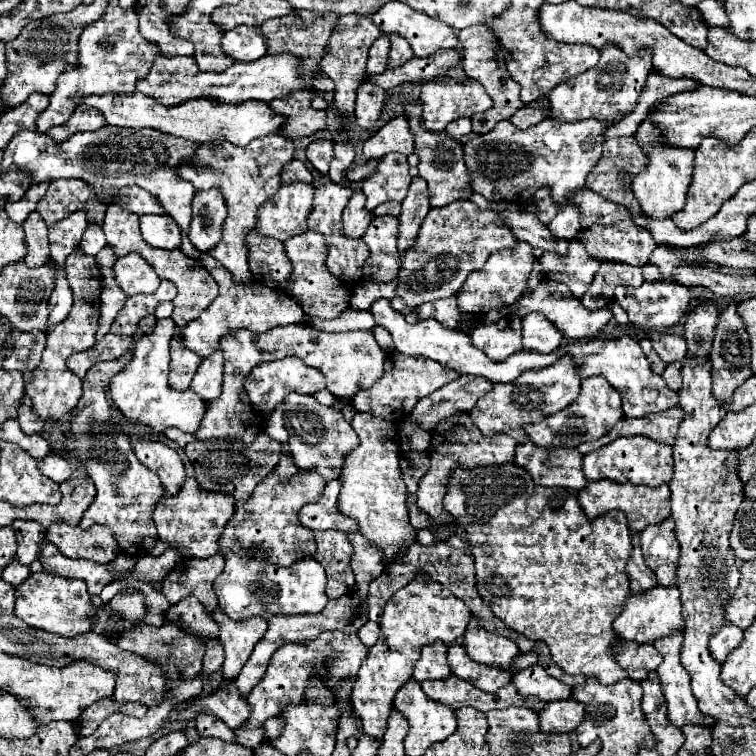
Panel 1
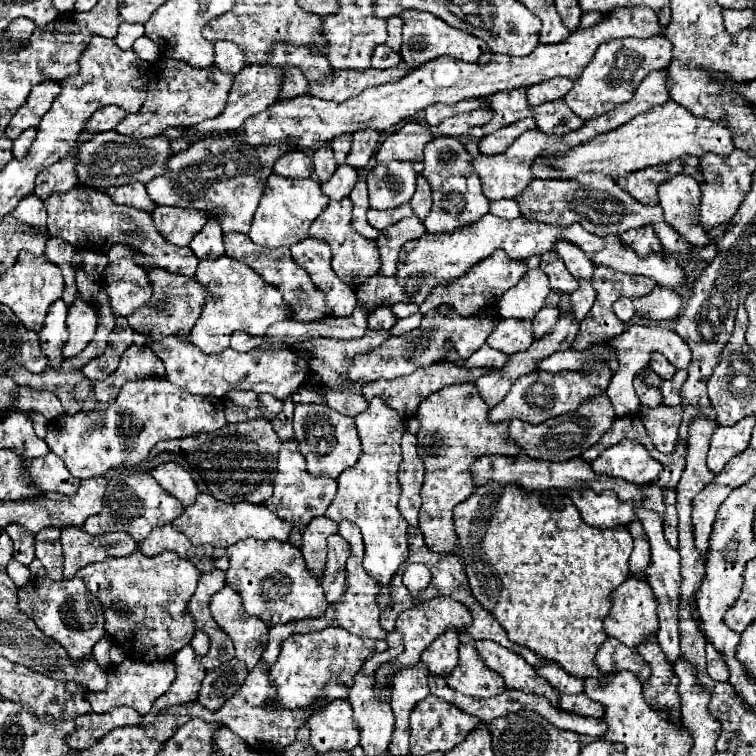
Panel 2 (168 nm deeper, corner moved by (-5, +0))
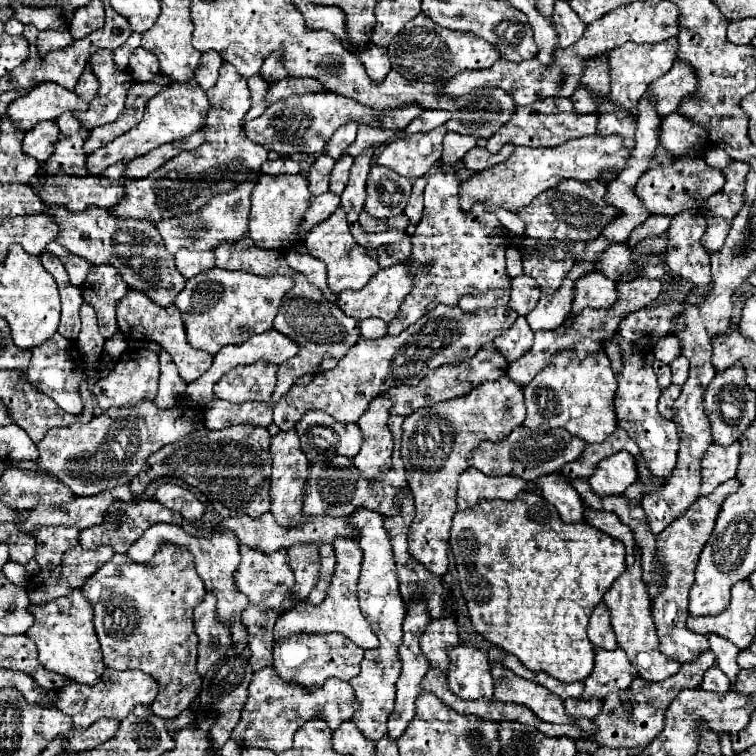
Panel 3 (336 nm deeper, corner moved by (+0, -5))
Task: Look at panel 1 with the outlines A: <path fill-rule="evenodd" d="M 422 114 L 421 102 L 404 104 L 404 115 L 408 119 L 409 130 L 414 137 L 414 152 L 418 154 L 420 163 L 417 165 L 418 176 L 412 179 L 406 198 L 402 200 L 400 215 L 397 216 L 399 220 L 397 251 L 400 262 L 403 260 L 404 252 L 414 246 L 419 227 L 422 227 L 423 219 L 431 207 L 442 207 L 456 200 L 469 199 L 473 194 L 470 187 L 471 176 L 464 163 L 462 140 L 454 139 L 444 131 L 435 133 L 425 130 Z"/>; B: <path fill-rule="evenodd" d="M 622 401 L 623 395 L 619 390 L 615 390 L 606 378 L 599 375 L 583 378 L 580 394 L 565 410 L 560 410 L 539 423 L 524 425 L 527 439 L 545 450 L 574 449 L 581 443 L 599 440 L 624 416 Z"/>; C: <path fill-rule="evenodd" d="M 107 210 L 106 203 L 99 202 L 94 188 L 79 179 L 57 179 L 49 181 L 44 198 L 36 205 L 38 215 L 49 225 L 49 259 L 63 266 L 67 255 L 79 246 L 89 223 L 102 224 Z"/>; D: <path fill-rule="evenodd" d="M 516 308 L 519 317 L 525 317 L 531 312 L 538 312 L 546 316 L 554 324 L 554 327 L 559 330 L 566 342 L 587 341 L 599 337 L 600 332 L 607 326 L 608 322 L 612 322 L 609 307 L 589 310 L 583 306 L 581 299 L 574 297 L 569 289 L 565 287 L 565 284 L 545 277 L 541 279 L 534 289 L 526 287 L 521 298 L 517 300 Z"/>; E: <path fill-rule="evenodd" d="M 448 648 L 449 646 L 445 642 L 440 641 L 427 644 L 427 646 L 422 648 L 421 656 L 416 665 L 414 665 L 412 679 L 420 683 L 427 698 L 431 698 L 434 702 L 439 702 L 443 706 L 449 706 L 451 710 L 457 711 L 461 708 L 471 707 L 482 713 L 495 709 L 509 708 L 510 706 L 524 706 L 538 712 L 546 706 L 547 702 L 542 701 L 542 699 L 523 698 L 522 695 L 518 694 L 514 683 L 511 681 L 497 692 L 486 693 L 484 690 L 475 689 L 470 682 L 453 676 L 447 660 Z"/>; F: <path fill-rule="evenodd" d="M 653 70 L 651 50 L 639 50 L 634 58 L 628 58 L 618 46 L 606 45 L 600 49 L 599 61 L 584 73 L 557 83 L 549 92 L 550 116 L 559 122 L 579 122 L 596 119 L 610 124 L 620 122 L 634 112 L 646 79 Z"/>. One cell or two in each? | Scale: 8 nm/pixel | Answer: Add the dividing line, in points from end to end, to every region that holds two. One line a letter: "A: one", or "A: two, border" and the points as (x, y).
A: two, border (419, 174), (427, 185), (430, 207)
B: one
C: two, border (89, 222), (86, 219), (86, 211), (81, 208), (49, 225)
D: one
E: two, border (451, 675), (443, 679), (426, 679), (420, 683)
F: one

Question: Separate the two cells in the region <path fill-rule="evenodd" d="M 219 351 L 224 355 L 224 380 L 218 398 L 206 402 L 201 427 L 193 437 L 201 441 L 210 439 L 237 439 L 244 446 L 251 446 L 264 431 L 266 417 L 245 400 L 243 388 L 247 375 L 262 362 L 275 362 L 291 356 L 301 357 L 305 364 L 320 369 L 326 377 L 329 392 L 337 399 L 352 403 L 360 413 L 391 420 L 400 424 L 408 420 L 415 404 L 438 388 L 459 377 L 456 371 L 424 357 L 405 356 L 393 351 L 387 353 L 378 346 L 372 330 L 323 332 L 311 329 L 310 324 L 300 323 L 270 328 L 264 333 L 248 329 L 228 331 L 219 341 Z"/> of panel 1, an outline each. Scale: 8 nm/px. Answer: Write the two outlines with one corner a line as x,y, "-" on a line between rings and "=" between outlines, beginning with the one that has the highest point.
300,323
270,328
264,333
248,329
228,331
219,341
219,351
224,355
224,380
218,398
206,402
201,427
193,437
201,441
210,439
237,439
244,446
251,446
264,431
266,417
245,400
243,388
247,375
262,362
275,362
291,356
301,357
305,364
320,369
326,377
329,392
337,399
350,402
360,390
371,388
383,376
388,353
378,346
372,330
323,332
311,329
310,324
=
393,351
387,355
383,376
371,388
358,391
350,403
357,412
370,413
374,417
400,424
408,420
410,412
420,399
433,394
435,390
458,377
456,371
442,365
441,362
424,357
405,356

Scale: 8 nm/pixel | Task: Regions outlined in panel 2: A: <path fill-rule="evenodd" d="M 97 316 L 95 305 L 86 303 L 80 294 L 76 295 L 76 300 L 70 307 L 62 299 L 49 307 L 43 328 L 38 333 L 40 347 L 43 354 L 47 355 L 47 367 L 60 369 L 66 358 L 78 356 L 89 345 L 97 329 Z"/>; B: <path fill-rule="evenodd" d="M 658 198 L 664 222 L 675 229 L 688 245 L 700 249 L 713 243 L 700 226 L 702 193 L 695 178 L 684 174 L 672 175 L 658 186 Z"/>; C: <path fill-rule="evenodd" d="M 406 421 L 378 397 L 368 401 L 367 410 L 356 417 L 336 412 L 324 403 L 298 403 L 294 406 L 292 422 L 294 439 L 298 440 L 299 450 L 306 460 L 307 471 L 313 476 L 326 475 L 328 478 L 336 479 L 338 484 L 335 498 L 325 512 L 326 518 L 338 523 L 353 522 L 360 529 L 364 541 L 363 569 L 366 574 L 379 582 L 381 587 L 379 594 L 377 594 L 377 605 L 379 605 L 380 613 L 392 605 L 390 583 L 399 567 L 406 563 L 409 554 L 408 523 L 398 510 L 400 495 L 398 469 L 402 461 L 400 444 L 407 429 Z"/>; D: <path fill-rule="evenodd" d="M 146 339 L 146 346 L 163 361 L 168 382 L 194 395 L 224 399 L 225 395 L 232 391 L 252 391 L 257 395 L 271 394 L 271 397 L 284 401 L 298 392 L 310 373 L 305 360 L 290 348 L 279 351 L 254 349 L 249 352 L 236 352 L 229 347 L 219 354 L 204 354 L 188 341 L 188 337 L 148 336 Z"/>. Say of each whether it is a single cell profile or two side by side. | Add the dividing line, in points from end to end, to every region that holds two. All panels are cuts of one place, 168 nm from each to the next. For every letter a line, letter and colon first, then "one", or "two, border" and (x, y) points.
A: two, border (68, 307), (65, 318), (67, 341), (62, 347), (62, 355), (65, 358)
B: one
C: two, border (354, 417), (360, 442), (360, 453), (356, 462), (345, 469), (336, 479)
D: one

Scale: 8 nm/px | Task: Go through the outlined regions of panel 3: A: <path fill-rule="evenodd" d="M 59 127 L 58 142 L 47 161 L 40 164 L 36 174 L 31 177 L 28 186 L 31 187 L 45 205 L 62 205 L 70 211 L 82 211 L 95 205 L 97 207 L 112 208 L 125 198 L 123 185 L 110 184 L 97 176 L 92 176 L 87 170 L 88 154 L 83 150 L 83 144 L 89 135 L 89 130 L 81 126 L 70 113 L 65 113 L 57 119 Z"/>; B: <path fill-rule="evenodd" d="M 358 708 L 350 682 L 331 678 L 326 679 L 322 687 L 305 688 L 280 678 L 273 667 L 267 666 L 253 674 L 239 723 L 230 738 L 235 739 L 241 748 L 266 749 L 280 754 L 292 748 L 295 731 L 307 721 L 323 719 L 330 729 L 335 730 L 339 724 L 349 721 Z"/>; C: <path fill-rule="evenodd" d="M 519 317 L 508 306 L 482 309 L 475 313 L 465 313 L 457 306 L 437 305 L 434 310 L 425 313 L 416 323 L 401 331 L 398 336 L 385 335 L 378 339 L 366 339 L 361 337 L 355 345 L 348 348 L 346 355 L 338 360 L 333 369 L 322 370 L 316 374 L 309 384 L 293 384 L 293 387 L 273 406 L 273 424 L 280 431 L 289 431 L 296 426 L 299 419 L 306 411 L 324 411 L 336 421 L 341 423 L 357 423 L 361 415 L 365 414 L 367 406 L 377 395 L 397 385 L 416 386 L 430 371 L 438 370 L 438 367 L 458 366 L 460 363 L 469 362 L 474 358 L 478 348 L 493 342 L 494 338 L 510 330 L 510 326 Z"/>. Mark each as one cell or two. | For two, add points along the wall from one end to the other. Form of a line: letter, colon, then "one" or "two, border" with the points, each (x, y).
A: two, border (88, 173), (86, 176), (76, 176), (64, 171), (57, 172), (43, 182), (37, 194)
B: one
C: one

